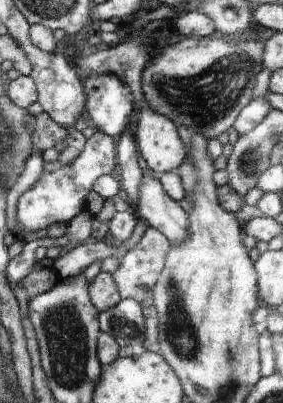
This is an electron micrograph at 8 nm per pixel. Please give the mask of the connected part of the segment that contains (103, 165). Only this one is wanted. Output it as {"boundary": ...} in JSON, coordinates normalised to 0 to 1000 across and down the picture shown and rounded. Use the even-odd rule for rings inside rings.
{"boundary":[[[339,325],[307,345],[279,390],[244,409],[159,404],[141,449],[102,476],[64,491],[60,551],[88,576],[131,576],[180,556],[240,556],[272,531],[300,524],[307,481],[353,437],[403,432],[413,419],[410,347],[364,325]]]}

